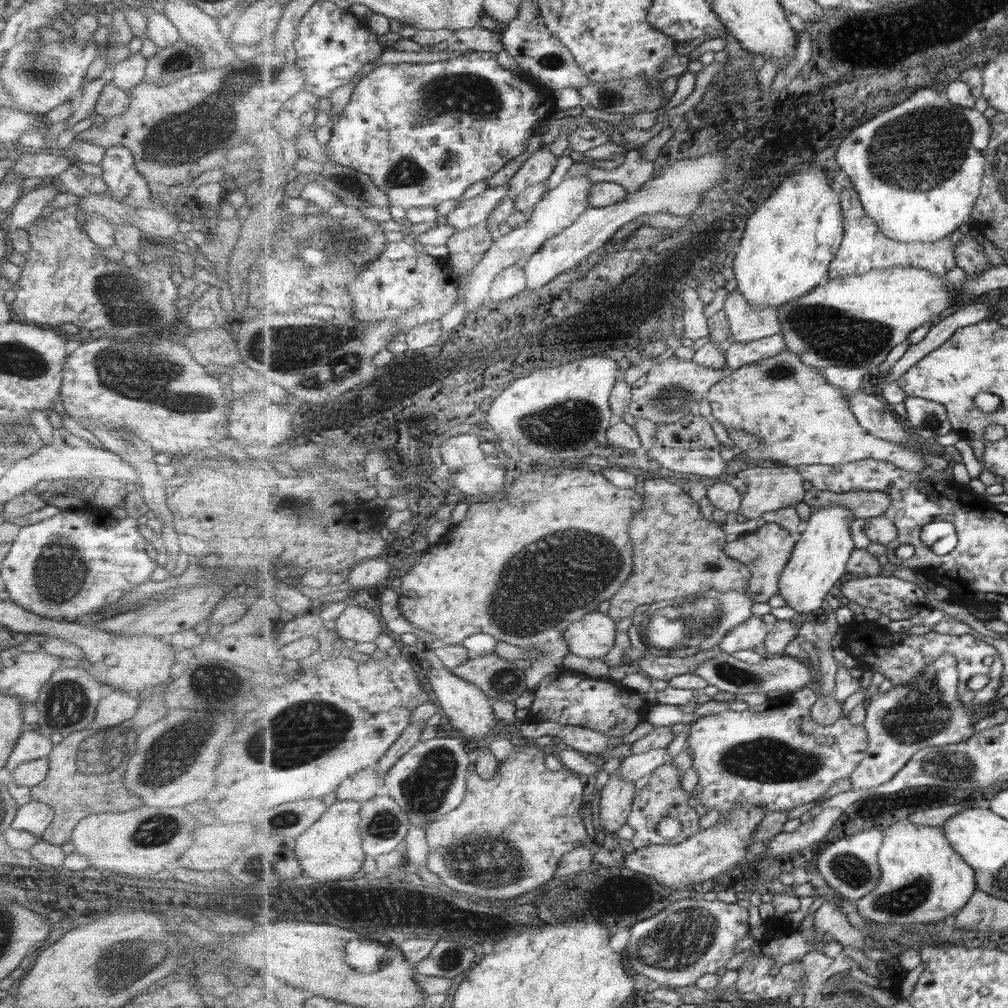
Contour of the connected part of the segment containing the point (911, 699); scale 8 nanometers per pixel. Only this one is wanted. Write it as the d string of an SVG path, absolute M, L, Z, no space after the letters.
M945 654L931 663L915 681L871 697L864 722L869 736L869 754L850 776L854 790L877 788L893 780L920 750L959 744L975 736L975 722L971 718L988 706L965 708L959 700L959 683L957 658Z

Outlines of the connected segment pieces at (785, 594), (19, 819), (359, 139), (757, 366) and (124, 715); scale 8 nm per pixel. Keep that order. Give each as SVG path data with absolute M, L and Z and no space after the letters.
M838 504L811 511L808 521L804 524L804 528L798 536L799 539L793 549L791 558L782 572L779 583L779 595L785 600L786 606L799 612L801 617L811 618L811 612L829 607L831 599L835 595L834 591L839 588L842 580L849 575L848 562L851 553L856 549L849 524L855 519L857 518L852 510Z
M30 800L27 804L16 807L16 813L9 828L27 832L41 841L42 832L51 822L54 812L46 804Z
M473 51L464 53L444 61L432 63L400 63L398 65L379 65L368 75L365 75L355 85L350 101L338 116L332 117L332 137L326 144L327 156L335 163L353 168L369 176L377 189L385 192L391 199L391 205L407 208L437 208L443 202L461 199L467 190L481 182L490 179L499 172L507 162L521 156L529 146L529 138L534 135L533 130L545 120L549 120L556 110L552 89L538 85L524 75L504 68L497 60L497 53Z
M785 350L761 362L746 364L739 370L731 370L723 380L709 389L707 399L712 409L712 416L727 430L739 429L760 438L762 444L757 449L743 453L749 459L775 460L790 467L850 466L858 460L875 459L892 462L911 472L923 470L926 464L922 452L880 439L859 424L855 413L849 409L851 394L857 393L829 384L823 376L822 367L809 366L799 358L798 354Z
M106 690L94 708L92 724L94 728L105 729L127 722L136 711L138 699L116 690Z

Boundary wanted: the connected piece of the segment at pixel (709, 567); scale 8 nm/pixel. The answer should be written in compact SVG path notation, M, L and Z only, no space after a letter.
M655 478L645 481L643 485L643 496L647 496L645 510L639 512L630 526L632 541L635 542L636 565L628 581L623 585L619 593L615 593L610 601L609 617L615 621L623 618L633 618L633 613L639 606L661 603L664 601L675 601L676 599L687 598L695 593L707 593L716 589L721 593L737 591L747 593L747 586L750 584L752 572L750 568L740 560L731 558L725 551L727 533L722 525L717 526L714 521L709 521L703 516L699 501L695 501L688 493L683 491L681 486L674 484L669 478Z

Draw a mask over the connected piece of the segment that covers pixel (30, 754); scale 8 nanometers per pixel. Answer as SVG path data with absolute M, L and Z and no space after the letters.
M29 728L27 731L21 731L15 746L5 762L4 769L7 772L13 770L19 764L37 758L46 758L51 751L52 742L45 736L41 736L36 730Z

